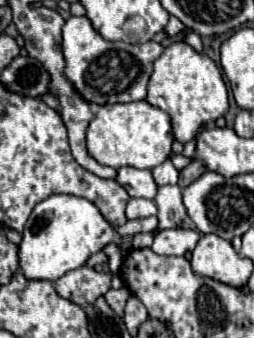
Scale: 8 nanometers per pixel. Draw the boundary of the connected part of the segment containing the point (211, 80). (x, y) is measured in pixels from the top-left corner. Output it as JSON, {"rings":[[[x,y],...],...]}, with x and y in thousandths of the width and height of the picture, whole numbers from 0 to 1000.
{"rings":[[[685,124],[622,166],[575,296],[669,343],[685,402],[709,420],[748,420],[795,367],[898,331],[898,266],[866,207],[811,160],[764,154],[732,124]]]}

